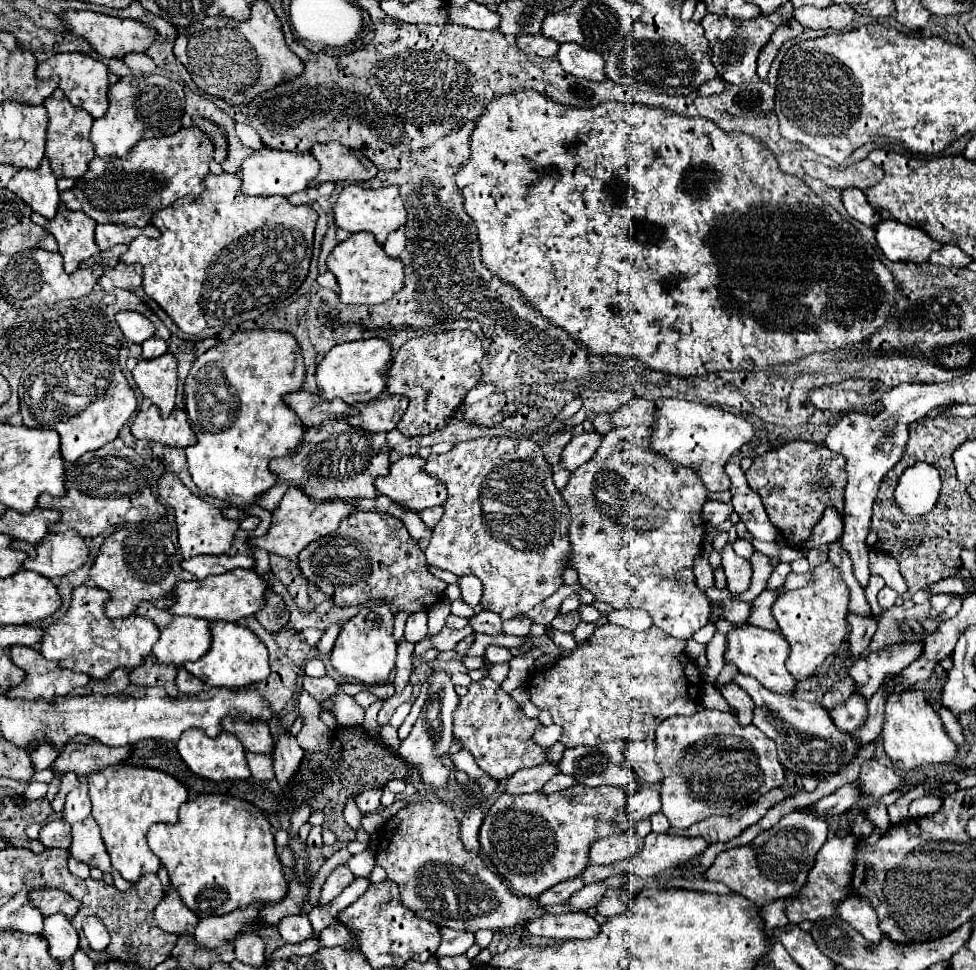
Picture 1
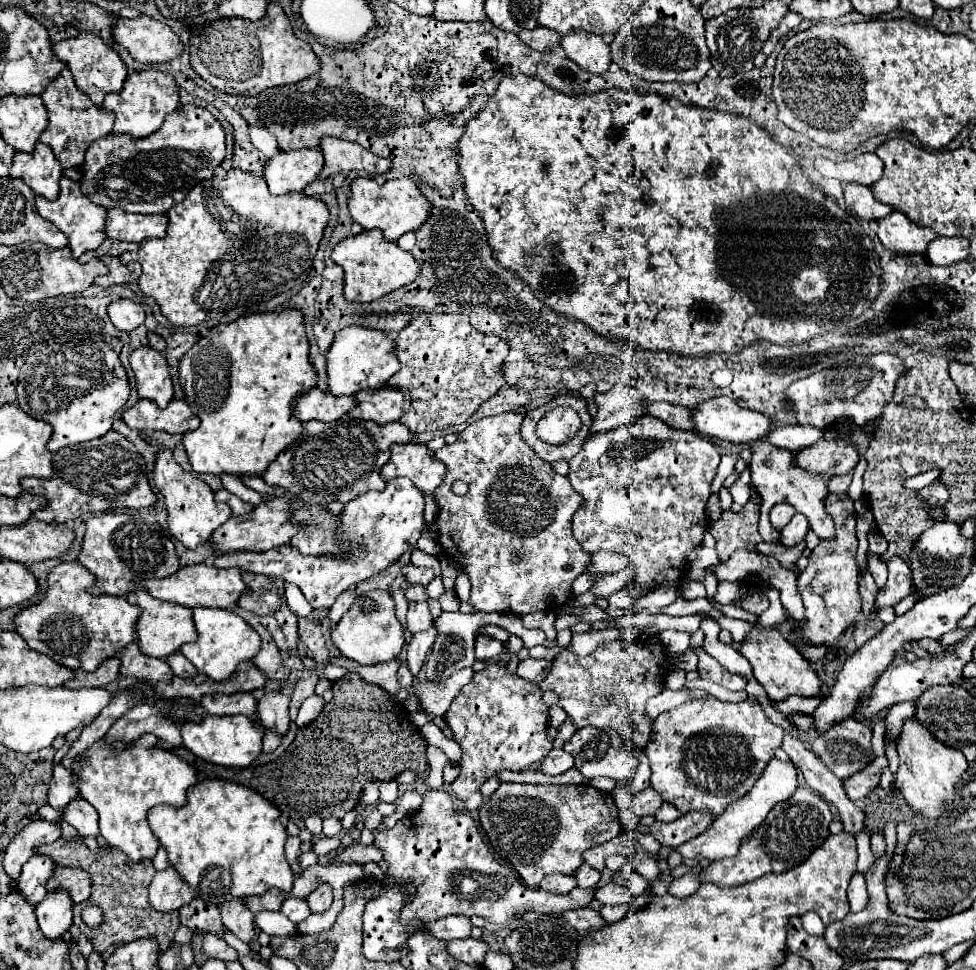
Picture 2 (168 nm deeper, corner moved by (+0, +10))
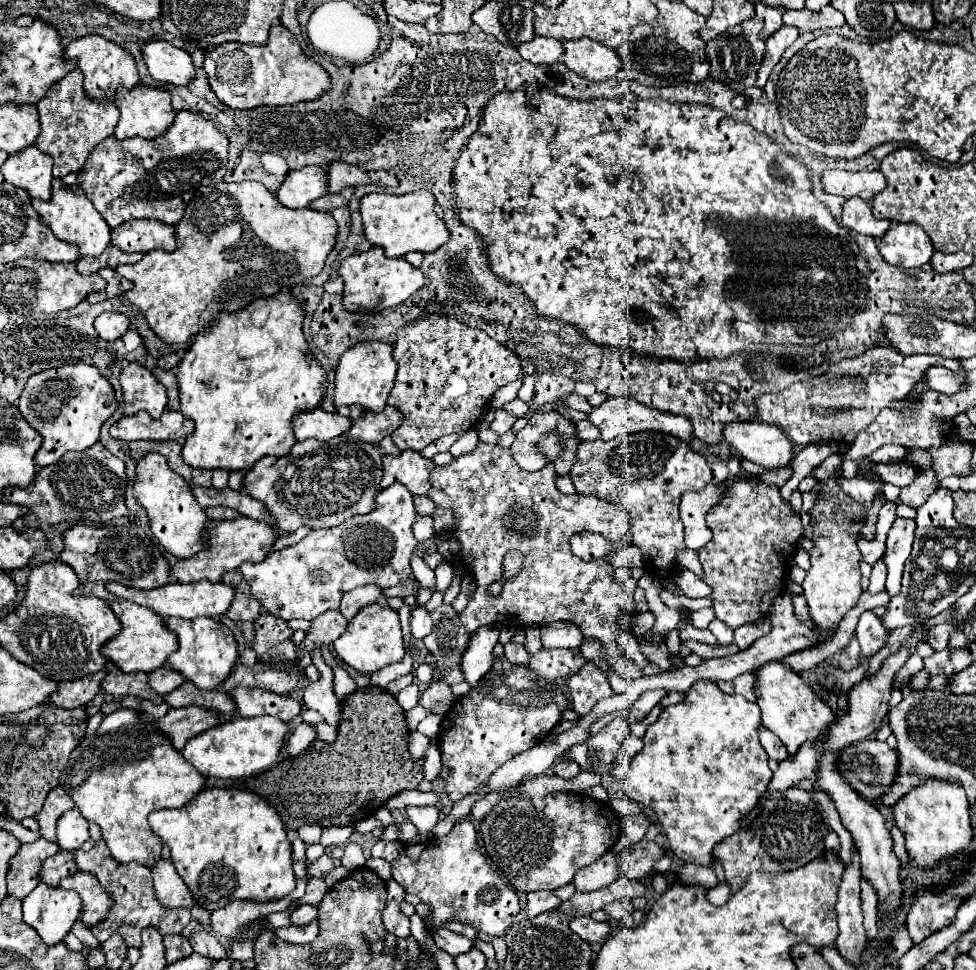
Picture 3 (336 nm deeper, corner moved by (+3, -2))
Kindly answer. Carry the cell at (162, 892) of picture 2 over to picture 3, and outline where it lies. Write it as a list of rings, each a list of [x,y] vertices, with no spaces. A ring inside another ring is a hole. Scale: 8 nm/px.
[[[160,860],[152,868],[152,878],[156,898],[164,908],[192,908],[192,894],[170,860]]]

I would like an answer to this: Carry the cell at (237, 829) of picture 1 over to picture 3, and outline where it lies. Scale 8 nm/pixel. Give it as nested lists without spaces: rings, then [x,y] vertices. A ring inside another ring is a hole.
[[[206,788],[178,810],[158,810],[148,816],[154,834],[170,848],[172,864],[194,896],[194,904],[208,912],[234,900],[270,902],[284,898],[296,886],[292,872],[292,846],[276,810],[260,796],[238,788]]]

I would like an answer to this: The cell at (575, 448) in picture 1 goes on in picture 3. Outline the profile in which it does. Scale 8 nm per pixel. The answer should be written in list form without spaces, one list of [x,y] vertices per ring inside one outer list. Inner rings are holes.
[[[606,398],[600,406],[592,408],[592,412],[588,414],[588,420],[600,430],[602,440],[614,440],[622,434],[632,434],[632,432],[640,432],[640,430],[666,432],[666,434],[672,434],[672,436],[676,436],[684,442],[688,442],[692,438],[692,424],[686,416],[656,412],[654,408],[642,406],[642,404],[638,404],[636,400],[630,400],[630,398]]]

